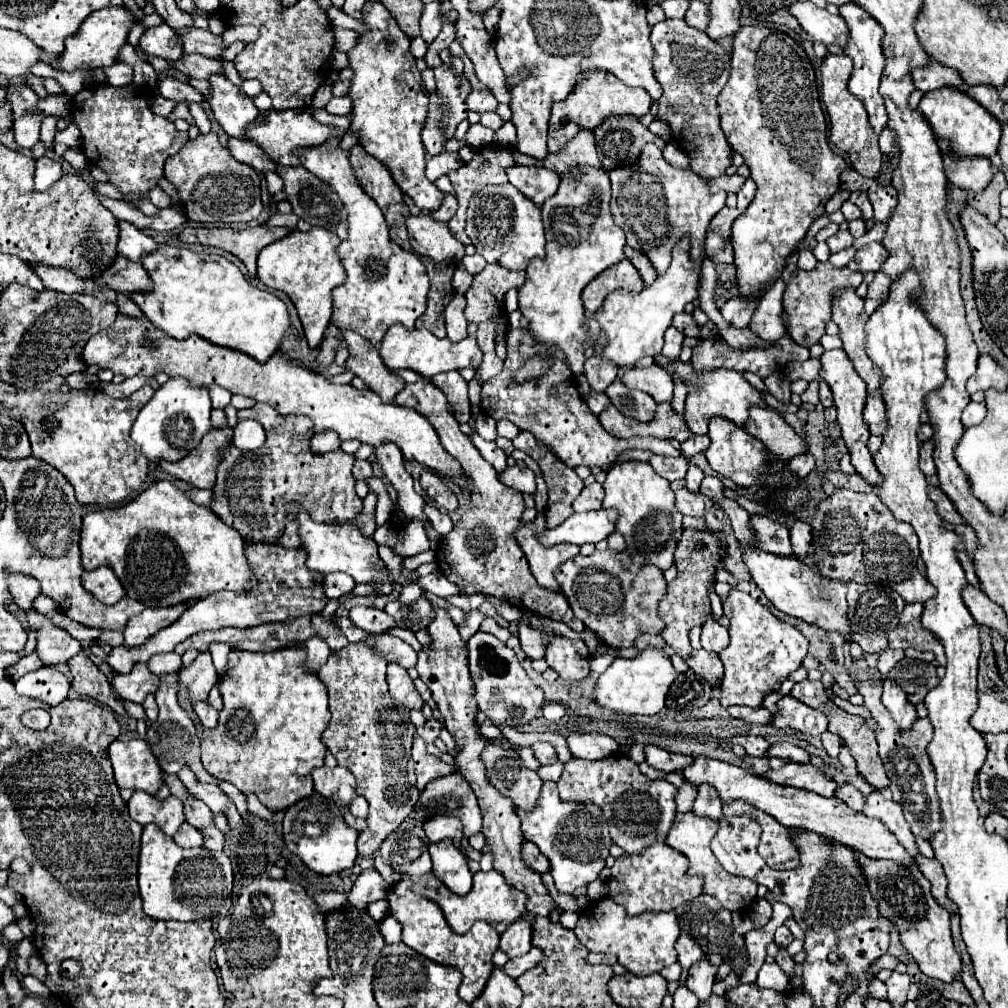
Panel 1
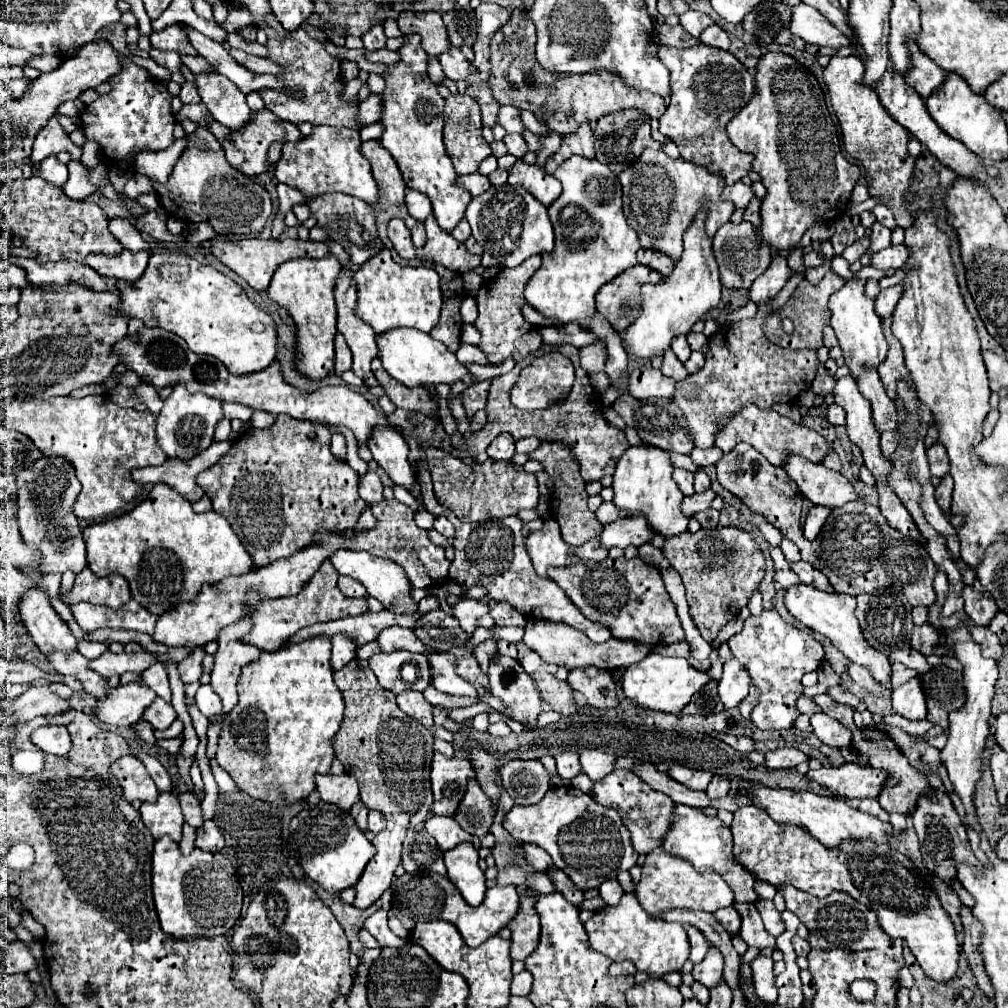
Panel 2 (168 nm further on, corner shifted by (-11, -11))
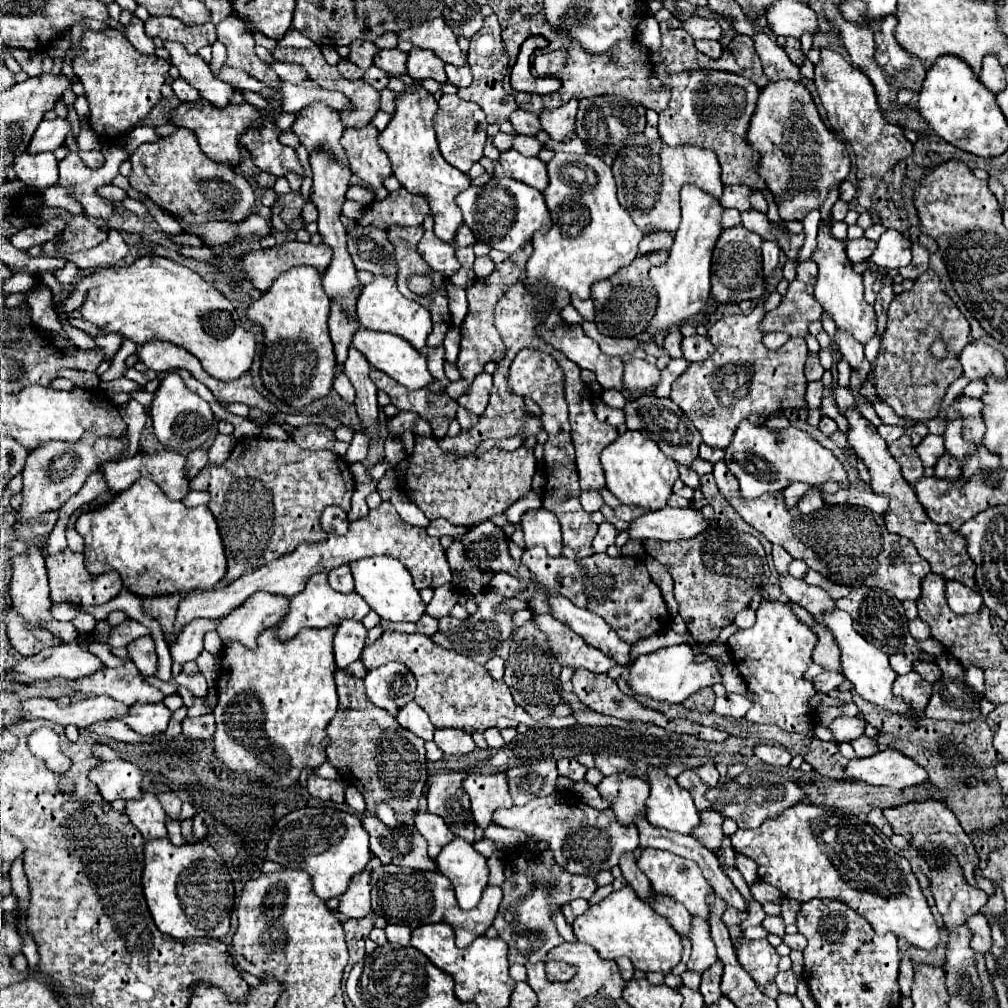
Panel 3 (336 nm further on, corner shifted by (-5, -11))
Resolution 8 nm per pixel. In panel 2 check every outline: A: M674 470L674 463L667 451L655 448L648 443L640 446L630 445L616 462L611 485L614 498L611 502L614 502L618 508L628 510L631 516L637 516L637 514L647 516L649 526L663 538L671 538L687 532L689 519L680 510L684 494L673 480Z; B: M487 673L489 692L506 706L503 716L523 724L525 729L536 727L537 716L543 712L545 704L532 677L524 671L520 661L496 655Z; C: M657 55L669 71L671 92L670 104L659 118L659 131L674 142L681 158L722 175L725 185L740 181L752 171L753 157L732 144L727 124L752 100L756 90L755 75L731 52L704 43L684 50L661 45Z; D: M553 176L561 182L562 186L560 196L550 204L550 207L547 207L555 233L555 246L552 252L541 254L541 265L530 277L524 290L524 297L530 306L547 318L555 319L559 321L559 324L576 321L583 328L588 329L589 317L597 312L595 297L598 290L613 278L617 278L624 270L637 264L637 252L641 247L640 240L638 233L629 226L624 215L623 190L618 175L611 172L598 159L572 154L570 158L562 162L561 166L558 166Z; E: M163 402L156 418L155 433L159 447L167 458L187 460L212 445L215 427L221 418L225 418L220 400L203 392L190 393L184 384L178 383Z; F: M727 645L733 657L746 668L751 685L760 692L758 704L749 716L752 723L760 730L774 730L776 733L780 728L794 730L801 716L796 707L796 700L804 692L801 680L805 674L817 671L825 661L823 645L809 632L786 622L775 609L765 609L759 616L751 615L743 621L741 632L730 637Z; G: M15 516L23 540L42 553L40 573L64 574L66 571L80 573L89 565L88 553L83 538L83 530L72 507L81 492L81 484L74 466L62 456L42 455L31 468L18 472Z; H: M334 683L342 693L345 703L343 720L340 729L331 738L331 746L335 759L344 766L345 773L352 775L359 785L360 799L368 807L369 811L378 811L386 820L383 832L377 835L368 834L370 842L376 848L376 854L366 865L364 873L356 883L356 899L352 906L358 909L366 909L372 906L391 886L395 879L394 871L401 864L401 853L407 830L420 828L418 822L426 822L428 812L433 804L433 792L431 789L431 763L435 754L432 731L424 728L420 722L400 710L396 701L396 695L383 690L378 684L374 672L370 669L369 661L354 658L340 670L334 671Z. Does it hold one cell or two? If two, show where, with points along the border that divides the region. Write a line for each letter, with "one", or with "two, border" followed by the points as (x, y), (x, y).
A: one
B: one
C: one
D: one
E: one
F: one
G: one
H: one

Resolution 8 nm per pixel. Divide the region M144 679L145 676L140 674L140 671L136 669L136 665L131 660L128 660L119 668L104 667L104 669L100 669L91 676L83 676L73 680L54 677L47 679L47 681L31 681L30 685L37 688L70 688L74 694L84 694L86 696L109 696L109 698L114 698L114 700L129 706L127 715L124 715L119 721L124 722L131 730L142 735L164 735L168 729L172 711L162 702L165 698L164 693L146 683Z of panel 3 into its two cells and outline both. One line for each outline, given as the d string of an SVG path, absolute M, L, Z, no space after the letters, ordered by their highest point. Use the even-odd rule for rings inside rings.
M128 660L128 662L125 662L125 664L119 668L104 667L104 669L100 669L91 676L83 676L82 678L73 680L54 677L47 679L47 681L31 681L30 685L37 688L70 688L74 694L84 694L86 696L106 695L109 696L109 698L114 698L116 701L123 702L123 704L129 707L137 703L162 702L165 698L164 693L146 683L144 679L145 676L140 674L140 671L136 669L136 665L134 665L131 660Z
M163 702L137 703L129 707L127 715L119 721L142 735L164 735L172 716L172 711Z

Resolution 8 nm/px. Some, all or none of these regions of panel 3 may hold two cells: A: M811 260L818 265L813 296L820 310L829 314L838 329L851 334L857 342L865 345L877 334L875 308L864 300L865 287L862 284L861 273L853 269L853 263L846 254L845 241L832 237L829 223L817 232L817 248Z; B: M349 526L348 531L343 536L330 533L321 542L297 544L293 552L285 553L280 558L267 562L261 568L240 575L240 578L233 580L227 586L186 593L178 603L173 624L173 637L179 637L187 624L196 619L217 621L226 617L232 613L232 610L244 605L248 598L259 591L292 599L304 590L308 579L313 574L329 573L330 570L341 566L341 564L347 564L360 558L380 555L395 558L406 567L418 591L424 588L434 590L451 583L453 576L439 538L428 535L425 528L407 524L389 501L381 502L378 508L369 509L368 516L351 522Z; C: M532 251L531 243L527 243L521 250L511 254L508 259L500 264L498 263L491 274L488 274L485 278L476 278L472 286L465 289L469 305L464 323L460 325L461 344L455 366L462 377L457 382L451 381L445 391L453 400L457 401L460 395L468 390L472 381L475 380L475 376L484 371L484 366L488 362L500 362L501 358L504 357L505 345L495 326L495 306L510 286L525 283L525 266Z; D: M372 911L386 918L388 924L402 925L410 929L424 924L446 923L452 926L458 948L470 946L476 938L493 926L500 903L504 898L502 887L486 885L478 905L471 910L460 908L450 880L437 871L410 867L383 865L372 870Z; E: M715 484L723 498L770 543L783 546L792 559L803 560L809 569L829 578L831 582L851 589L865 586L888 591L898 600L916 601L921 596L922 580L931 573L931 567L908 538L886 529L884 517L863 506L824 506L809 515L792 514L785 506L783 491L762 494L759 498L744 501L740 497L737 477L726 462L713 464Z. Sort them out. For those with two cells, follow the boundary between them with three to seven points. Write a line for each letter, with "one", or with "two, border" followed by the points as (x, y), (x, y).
A: one
B: one
C: one
D: one
E: one

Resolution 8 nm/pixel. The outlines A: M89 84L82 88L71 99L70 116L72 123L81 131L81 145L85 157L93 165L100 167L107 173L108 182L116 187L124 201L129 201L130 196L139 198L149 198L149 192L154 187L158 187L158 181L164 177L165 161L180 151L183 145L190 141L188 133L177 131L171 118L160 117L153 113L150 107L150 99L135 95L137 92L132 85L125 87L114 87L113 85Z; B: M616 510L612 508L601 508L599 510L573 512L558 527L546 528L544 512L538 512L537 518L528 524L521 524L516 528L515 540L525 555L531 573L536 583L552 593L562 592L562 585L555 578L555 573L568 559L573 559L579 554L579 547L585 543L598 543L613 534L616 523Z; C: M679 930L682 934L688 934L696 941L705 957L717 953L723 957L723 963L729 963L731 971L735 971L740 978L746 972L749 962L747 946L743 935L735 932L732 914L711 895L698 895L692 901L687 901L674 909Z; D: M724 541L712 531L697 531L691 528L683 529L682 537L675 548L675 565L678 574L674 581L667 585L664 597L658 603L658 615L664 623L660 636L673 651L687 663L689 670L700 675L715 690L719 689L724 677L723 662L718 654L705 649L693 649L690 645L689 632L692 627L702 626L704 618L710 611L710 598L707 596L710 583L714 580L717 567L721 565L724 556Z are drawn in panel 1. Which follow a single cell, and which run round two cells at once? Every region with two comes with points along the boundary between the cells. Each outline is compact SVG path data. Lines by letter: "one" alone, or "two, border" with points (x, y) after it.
A: one
B: two, border (545, 528), (535, 535), (545, 546), (561, 543), (571, 543), (579, 546)
C: one
D: one

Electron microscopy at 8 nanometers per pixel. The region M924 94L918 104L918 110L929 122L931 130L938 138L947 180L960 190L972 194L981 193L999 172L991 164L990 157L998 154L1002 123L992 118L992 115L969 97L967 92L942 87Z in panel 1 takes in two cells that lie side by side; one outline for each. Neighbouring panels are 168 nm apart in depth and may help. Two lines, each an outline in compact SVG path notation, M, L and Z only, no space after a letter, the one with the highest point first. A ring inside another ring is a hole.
M942 87L930 93L924 93L919 102L918 110L929 122L931 130L938 140L948 144L950 156L957 160L966 158L990 158L998 154L1002 123L992 118L984 107L978 105L972 97L951 87Z
M938 140L939 148L945 164L947 180L954 187L966 190L968 193L979 194L990 185L996 173L996 167L991 164L990 158L966 158L957 160L950 156L948 144L944 140Z

